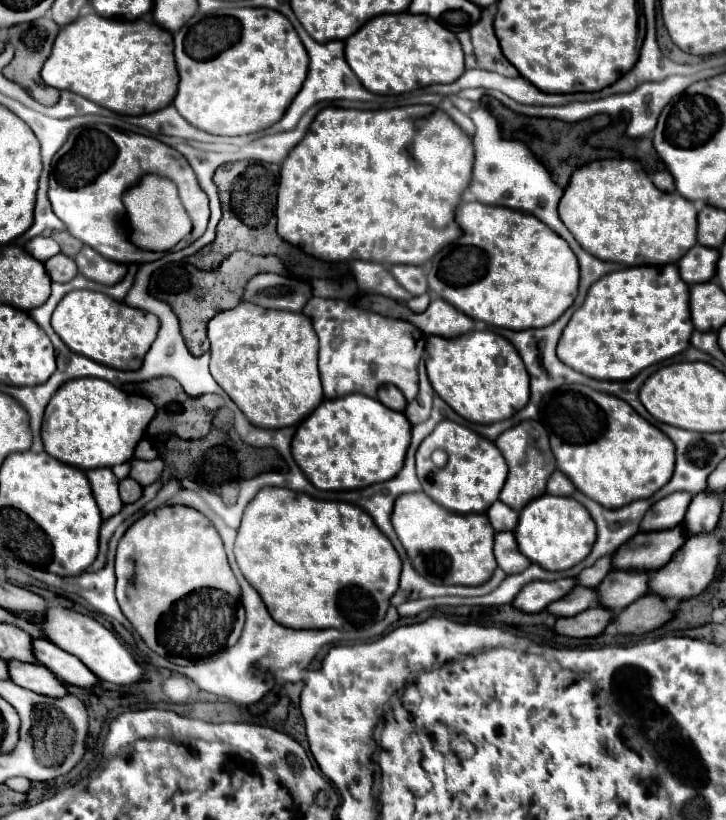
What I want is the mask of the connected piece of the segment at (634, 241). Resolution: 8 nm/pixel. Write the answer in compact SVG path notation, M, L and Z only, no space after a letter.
M608 158L596 160L574 170L570 184L558 206L560 218L572 236L584 250L610 262L624 266L648 266L648 264L676 264L696 244L696 216L694 202L682 198L678 192L662 192L646 176L638 160Z

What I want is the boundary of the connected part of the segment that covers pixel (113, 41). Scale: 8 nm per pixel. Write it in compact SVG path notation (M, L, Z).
M88 14L62 26L52 54L42 68L42 80L46 86L58 90L70 90L80 94L112 112L118 114L148 114L152 110L162 110L168 106L178 90L178 70L174 62L174 40L172 34L148 20L123 21L102 18L98 14Z

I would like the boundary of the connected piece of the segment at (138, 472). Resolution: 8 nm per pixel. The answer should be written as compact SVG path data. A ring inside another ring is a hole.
M132 458L130 460L130 478L134 478L136 482L140 482L142 486L148 486L152 482L156 482L162 474L162 460L156 458L156 460L140 460L140 458Z

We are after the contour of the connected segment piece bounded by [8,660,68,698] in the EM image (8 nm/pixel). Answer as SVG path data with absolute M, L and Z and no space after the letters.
M8 662L10 668L10 678L14 684L28 688L32 692L52 696L52 698L62 698L68 694L64 682L60 682L46 666L42 664L24 664L24 662Z

